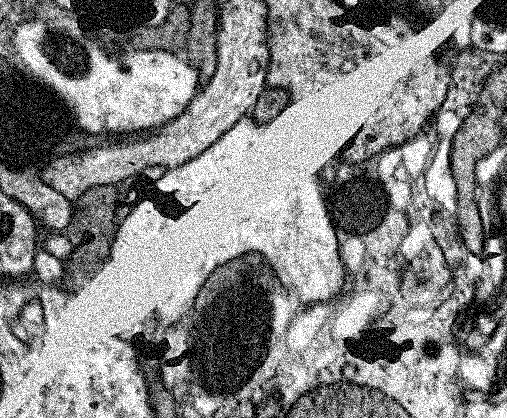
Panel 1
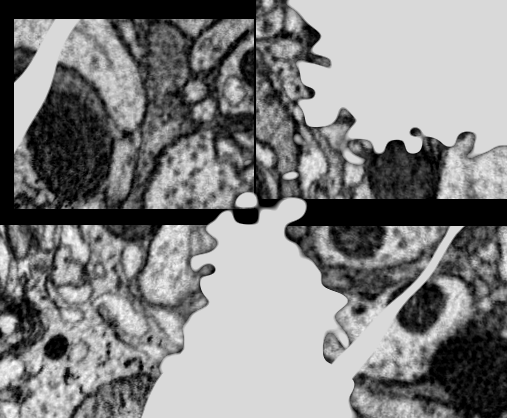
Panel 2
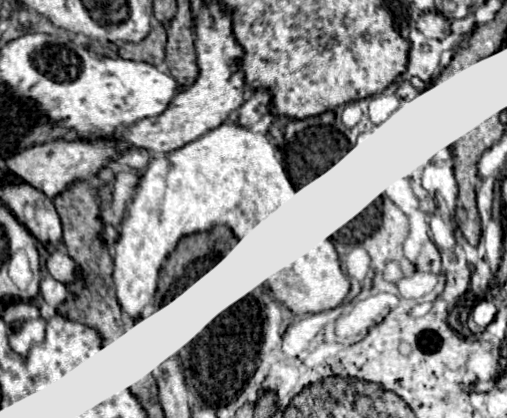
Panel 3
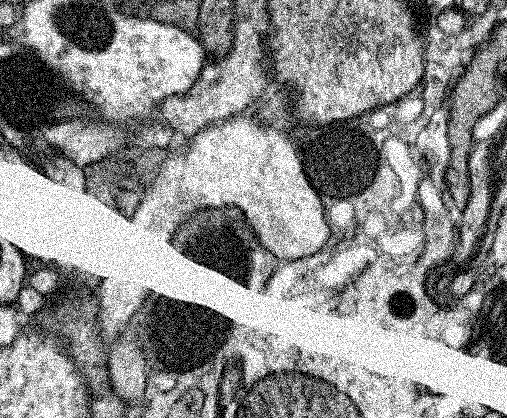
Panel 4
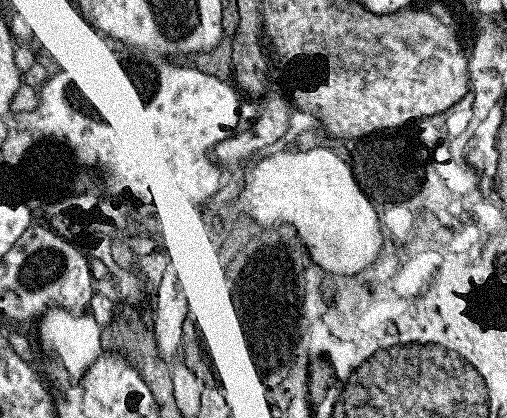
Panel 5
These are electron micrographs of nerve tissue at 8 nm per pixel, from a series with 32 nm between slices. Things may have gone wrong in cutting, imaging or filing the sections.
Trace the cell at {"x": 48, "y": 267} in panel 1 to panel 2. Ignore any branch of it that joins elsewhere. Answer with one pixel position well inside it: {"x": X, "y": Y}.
{"x": 203, "y": 112}

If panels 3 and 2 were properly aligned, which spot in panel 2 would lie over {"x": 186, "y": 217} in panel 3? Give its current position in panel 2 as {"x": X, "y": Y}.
{"x": 68, "y": 52}

